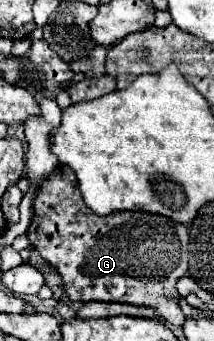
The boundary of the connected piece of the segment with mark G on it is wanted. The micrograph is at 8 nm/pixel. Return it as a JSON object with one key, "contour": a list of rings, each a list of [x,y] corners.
{"contour":[[[57,165],[39,185],[27,237],[39,255],[63,277],[63,289],[69,301],[145,305],[155,309],[159,321],[179,325],[181,309],[173,289],[179,277],[189,271],[187,227],[189,225],[173,223],[167,217],[137,211],[99,217],[85,205],[73,169]]]}

